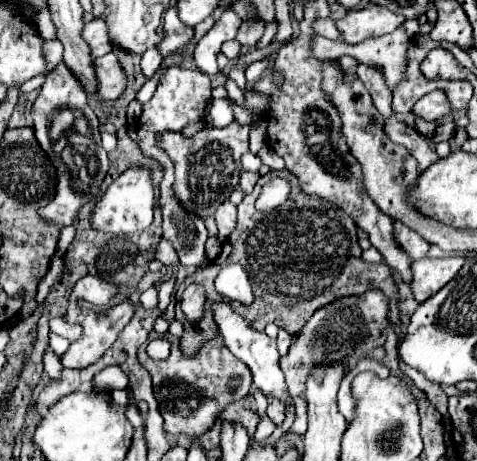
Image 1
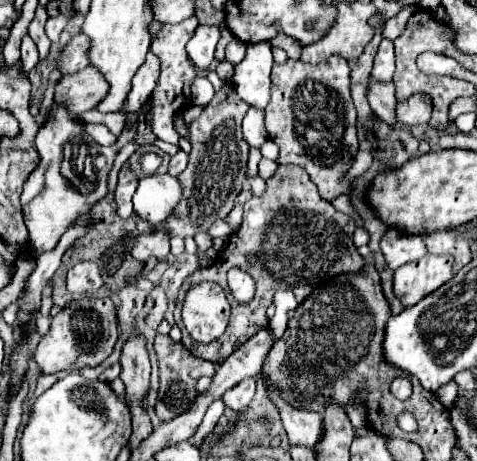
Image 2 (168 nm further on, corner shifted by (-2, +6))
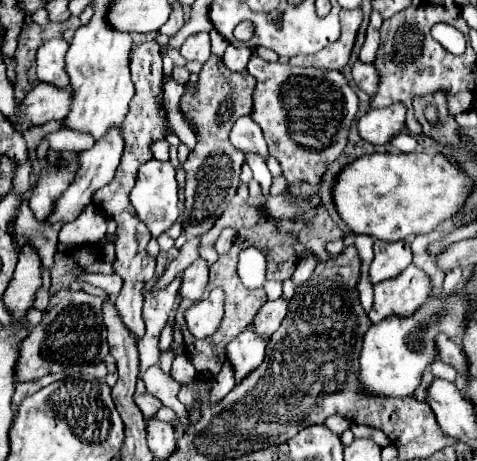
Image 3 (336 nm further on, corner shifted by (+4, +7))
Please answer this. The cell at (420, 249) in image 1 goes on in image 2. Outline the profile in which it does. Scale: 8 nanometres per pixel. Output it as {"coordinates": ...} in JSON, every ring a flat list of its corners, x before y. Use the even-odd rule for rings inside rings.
{"coordinates":[[388,229,386,237,380,241,380,247,390,269,398,269,404,263,418,261,428,253,424,245,424,237,420,233,408,235,408,233,400,233,398,229]]}

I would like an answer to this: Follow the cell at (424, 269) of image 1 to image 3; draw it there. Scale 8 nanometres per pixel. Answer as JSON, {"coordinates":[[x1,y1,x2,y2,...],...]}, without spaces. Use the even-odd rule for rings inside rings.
{"coordinates":[[410,264,400,276,374,286,374,306,368,312,370,322,380,322,388,316,410,316,426,302,430,292,428,276]]}

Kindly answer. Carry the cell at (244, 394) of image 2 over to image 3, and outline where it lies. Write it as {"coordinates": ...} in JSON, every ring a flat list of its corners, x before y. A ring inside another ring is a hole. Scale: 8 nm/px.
{"coordinates":[[250,324,244,332,240,332,226,346,228,358,232,360,232,366,234,366,234,372,236,372,236,382,240,382,254,368,258,368,258,364,262,364,264,350,266,350,268,342,270,342,270,338,256,334,252,330,252,324]]}

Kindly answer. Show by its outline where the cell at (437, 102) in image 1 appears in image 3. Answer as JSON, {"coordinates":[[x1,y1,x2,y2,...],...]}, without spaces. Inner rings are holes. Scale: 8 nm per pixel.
{"coordinates":[[402,104,368,110,358,120,358,134,362,140,374,146,384,146,390,142,390,138,394,138,404,128,404,116,406,116,406,108]]}

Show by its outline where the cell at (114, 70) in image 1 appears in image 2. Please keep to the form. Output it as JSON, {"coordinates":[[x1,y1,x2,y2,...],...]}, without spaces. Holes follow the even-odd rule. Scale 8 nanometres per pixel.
{"coordinates":[[88,65,86,69,72,73,70,77,64,75,60,79,54,101,66,103,70,113,80,115,84,111,96,109,98,101,102,101,102,97,106,97,106,91,108,91,106,77,102,77,102,73,98,73,98,69,94,69,94,65]]}

